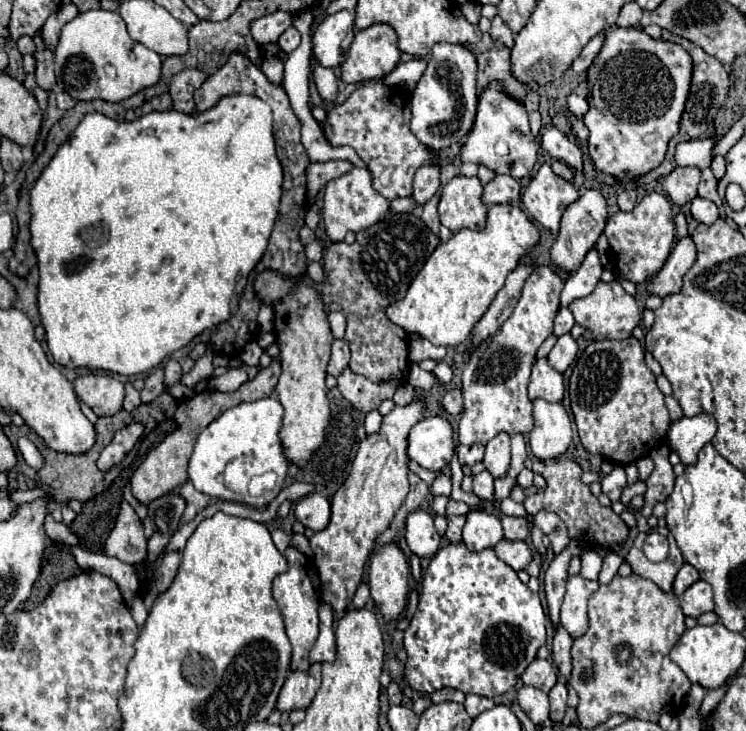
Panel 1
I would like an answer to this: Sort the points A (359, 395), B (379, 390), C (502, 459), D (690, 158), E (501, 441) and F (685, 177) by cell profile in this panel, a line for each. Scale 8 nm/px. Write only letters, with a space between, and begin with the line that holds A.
A B
C E
D
F

